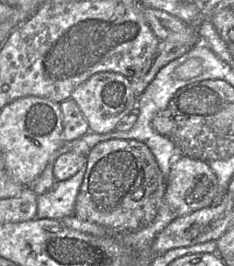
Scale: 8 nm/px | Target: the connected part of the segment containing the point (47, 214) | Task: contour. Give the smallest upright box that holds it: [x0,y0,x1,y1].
[36,163,86,221]

